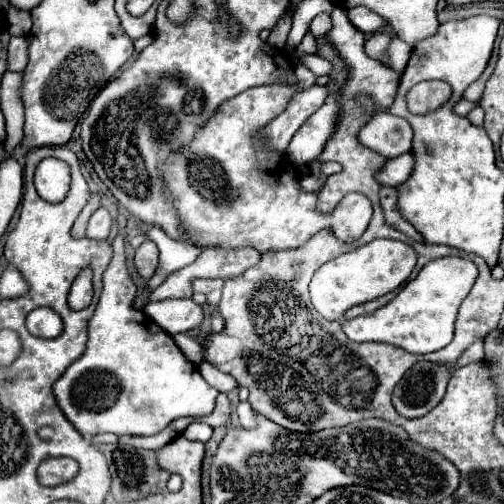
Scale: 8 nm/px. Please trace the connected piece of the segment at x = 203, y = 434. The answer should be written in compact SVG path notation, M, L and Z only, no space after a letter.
M194 421L194 423L190 423L186 427L186 431L182 435L186 439L190 439L190 441L202 441L202 443L206 443L212 437L212 427L206 425L206 423L202 423L202 421Z

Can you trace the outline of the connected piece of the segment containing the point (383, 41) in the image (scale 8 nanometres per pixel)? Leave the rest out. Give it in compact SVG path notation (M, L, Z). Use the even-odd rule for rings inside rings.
M384 31L374 33L374 35L366 41L366 53L368 53L372 59L378 59L378 61L386 63L384 51L386 51L386 47L388 47L388 41L390 41L390 35L388 35L388 33L384 33Z

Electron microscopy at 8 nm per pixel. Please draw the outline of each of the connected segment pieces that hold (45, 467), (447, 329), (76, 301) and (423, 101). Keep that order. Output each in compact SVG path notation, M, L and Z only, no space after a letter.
M68 457L44 459L38 467L38 481L42 485L60 485L70 481L70 459Z
M434 259L426 263L418 277L412 279L388 305L372 315L348 319L342 331L352 341L384 341L398 345L410 353L432 353L446 347L454 337L454 323L458 307L470 293L478 269L470 259Z
M82 271L82 275L78 277L78 281L74 281L70 295L68 295L68 305L72 309L84 309L90 305L92 299L92 279L90 279L90 271Z
M422 81L414 85L406 93L406 101L410 101L410 111L424 115L430 113L436 105L442 105L450 99L452 87L444 81Z

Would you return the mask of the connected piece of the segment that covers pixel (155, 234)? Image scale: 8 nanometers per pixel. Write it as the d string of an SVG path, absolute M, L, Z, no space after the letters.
M152 227L148 231L148 237L158 245L160 249L160 267L156 271L156 275L148 281L148 287L134 299L134 309L142 309L142 305L146 303L146 297L150 295L150 291L154 291L158 285L162 285L162 281L176 269L186 267L190 263L196 261L196 257L202 253L200 247L180 247L178 241L170 239L164 231L154 231L160 227Z

